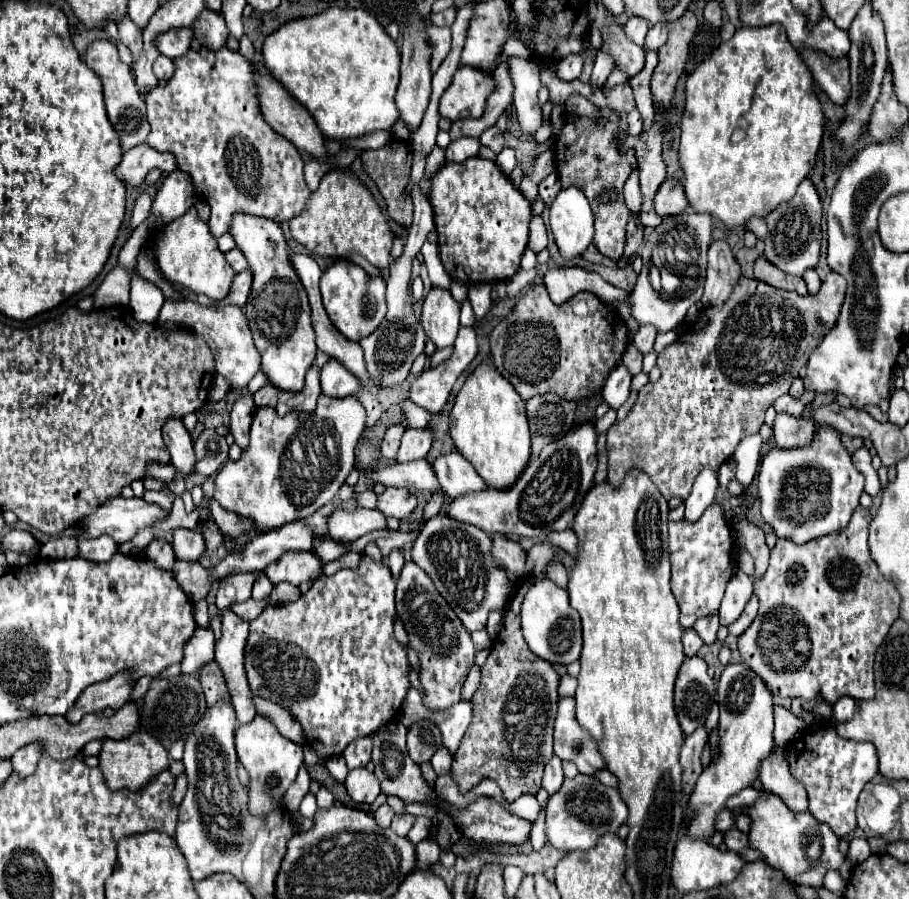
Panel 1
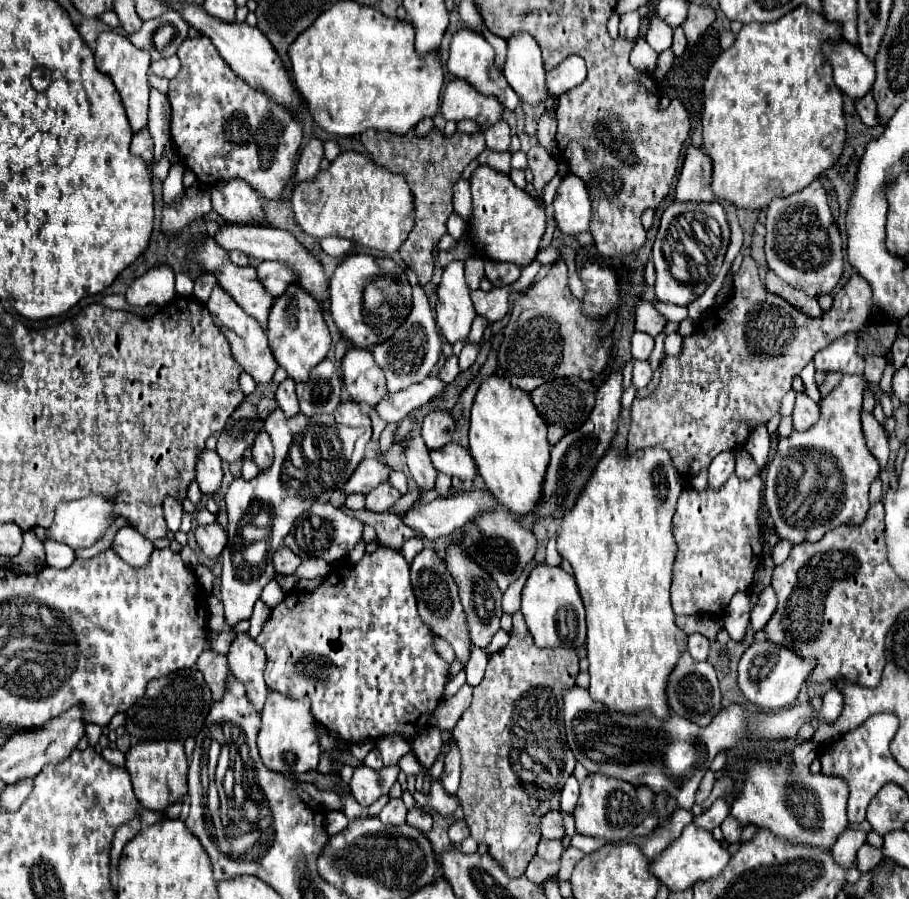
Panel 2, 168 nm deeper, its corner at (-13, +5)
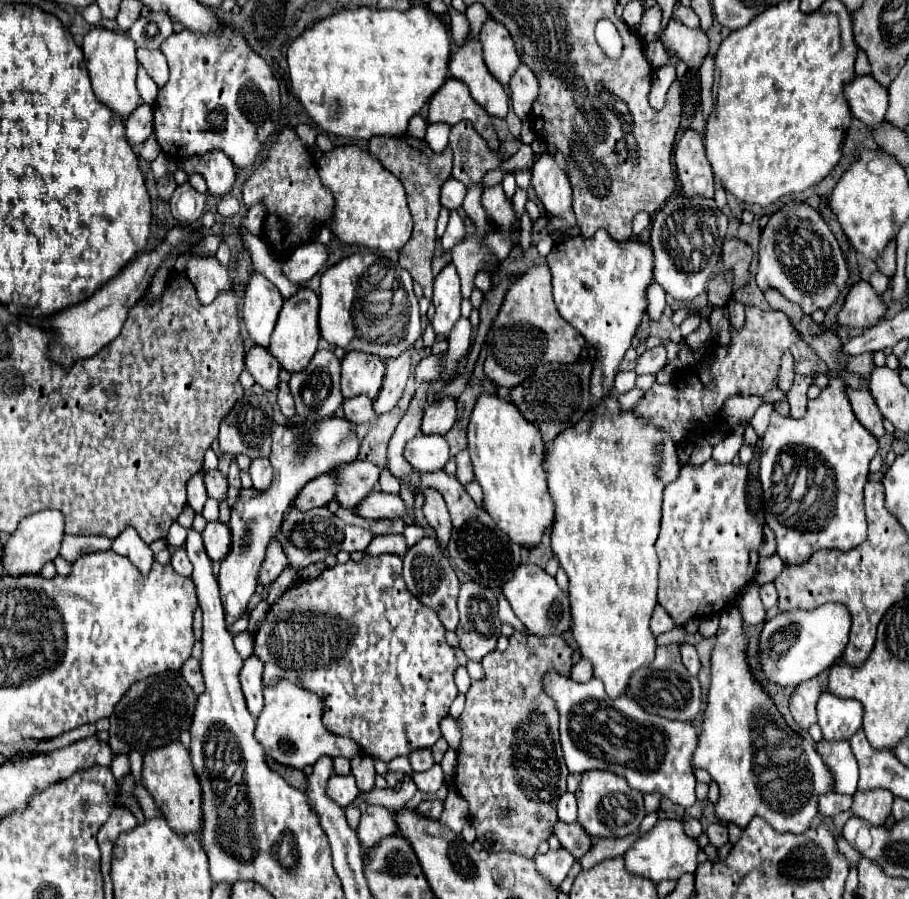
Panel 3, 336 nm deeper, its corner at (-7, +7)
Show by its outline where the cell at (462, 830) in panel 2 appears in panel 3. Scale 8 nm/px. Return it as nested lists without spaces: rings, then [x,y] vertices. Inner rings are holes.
[[[449,790],[447,800],[445,800],[445,810],[441,814],[441,824],[449,824],[455,832],[461,832],[461,828],[467,824],[467,804],[465,800],[461,800],[461,796],[457,794],[457,790]]]

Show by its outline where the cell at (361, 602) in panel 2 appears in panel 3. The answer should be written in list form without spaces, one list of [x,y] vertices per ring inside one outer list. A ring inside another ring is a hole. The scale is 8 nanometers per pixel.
[[[363,554],[361,562],[353,562],[349,560],[347,564],[335,564],[331,568],[325,568],[317,578],[313,580],[301,580],[299,584],[291,586],[275,604],[271,604],[269,612],[265,614],[259,630],[255,632],[255,656],[265,664],[265,672],[263,672],[263,684],[271,686],[277,684],[281,678],[293,680],[297,682],[301,688],[315,692],[321,700],[325,700],[325,712],[323,712],[323,720],[325,726],[329,728],[329,732],[337,734],[337,736],[345,736],[351,738],[353,742],[357,742],[361,746],[361,750],[375,758],[375,760],[383,760],[383,762],[391,762],[397,756],[409,756],[413,750],[417,748],[431,748],[439,736],[439,722],[449,716],[449,706],[457,696],[457,686],[455,686],[455,670],[459,668],[459,662],[455,658],[455,650],[447,644],[445,640],[445,628],[441,624],[441,620],[437,618],[437,614],[423,606],[405,586],[403,580],[403,560],[397,554]],[[325,618],[327,624],[331,628],[339,628],[339,636],[347,636],[349,638],[349,646],[325,646]]]

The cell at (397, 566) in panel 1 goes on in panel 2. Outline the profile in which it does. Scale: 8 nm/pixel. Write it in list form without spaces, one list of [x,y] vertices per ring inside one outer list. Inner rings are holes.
[[[411,538],[411,542],[405,542],[405,544],[403,544],[401,554],[403,554],[403,556],[405,556],[405,560],[411,564],[411,562],[413,562],[413,558],[421,552],[421,548],[423,548],[421,538]]]

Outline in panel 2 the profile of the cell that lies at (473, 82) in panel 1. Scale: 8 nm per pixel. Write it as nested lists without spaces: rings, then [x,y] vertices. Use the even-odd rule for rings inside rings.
[[[453,78],[441,98],[441,114],[445,120],[463,120],[471,118],[479,126],[489,128],[501,120],[503,104],[495,96],[483,96],[463,78]]]

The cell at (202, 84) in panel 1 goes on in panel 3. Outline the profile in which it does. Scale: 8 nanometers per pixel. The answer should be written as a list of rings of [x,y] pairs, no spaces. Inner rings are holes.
[[[225,24],[219,32],[199,34],[183,28],[171,34],[159,48],[169,64],[171,76],[159,90],[155,108],[155,138],[169,158],[203,156],[213,148],[223,150],[237,168],[253,166],[259,162],[259,152],[265,150],[265,140],[279,128],[279,84],[269,70],[267,62],[249,46],[245,32],[233,24]]]

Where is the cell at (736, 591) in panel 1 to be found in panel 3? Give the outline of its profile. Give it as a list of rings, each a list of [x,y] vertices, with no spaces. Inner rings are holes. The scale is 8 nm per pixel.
[[[735,606],[721,612],[721,624],[715,634],[715,646],[711,652],[711,684],[707,692],[707,706],[703,712],[701,732],[691,756],[693,768],[705,768],[719,786],[719,800],[715,804],[715,816],[721,822],[733,822],[739,828],[747,828],[753,816],[765,818],[777,832],[801,834],[809,828],[817,816],[817,794],[831,792],[831,772],[825,768],[821,756],[813,744],[787,726],[781,712],[773,704],[767,690],[753,676],[747,662],[747,636],[743,632],[743,620]]]

